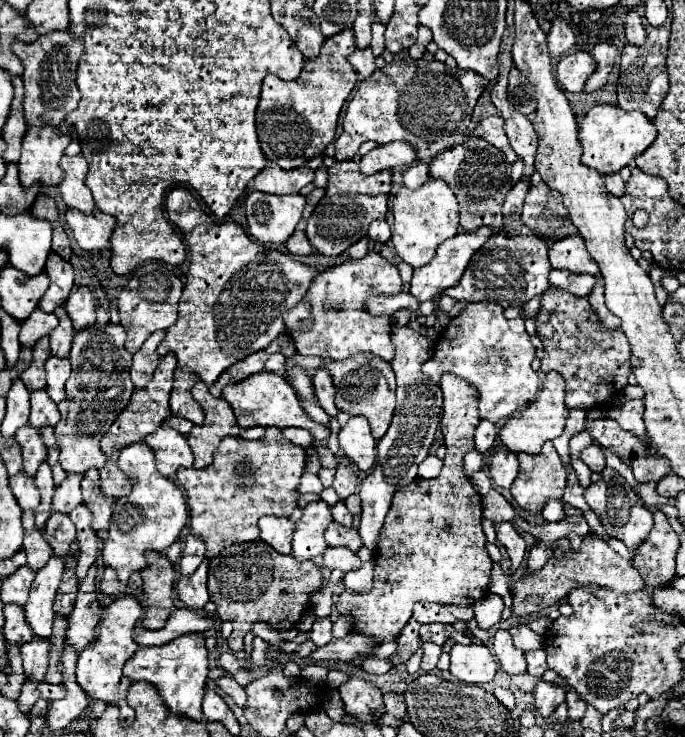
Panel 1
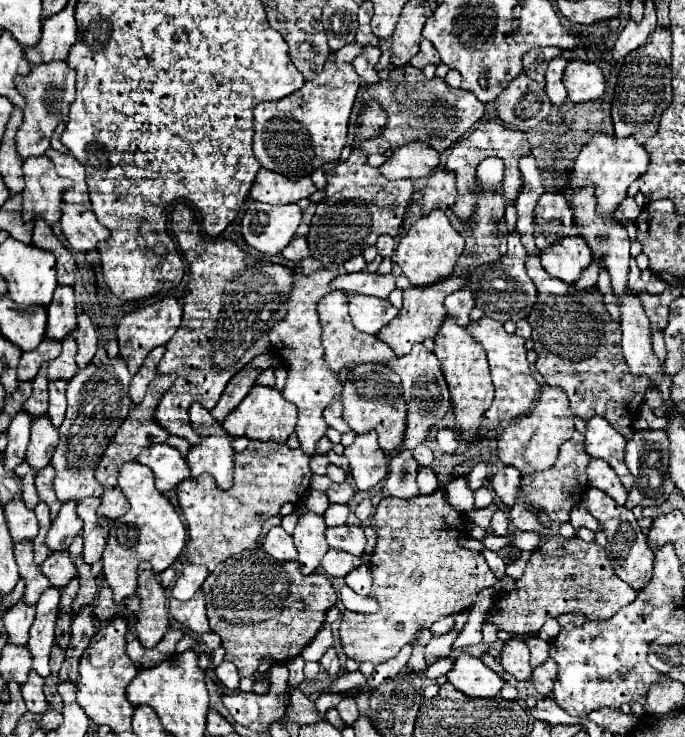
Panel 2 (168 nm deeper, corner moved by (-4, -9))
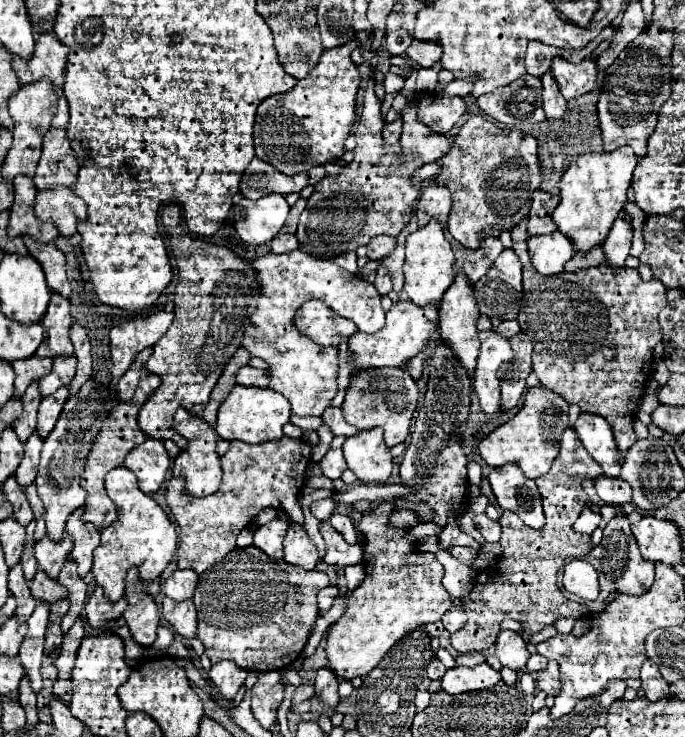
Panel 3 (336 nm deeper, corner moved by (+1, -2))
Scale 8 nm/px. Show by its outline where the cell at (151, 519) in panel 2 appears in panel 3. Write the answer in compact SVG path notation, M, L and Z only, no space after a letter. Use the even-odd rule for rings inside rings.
M118 466L106 474L106 492L116 504L118 518L102 530L102 542L94 550L92 574L104 588L106 598L116 602L124 596L124 580L130 566L140 566L142 580L156 580L164 572L176 554L178 532L176 524L156 504L156 500L138 488L138 478L126 466Z

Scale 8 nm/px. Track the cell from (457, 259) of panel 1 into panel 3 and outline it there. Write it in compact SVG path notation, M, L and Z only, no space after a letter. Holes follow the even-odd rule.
M400 300L396 302L388 312L386 312L386 324L380 332L376 334L362 334L356 332L350 340L348 346L356 356L356 368L370 368L370 366L402 366L408 358L416 356L426 348L434 332L438 330L438 308L436 304L426 304L426 306L414 306L410 300Z

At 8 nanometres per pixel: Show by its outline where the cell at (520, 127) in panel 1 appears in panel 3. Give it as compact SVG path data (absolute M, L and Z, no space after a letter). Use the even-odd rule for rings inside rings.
M528 216L522 218L520 226L514 226L512 230L512 248L516 252L516 256L522 258L522 276L524 276L524 298L522 298L522 306L520 306L520 312L518 312L518 322L520 322L520 328L522 332L530 338L530 342L534 344L534 356L532 356L532 362L534 362L534 372L538 376L538 380L550 388L552 392L560 394L568 404L578 404L584 412L592 412L592 414L600 414L604 416L612 430L614 430L614 436L616 436L616 442L618 442L618 450L620 450L620 458L624 458L626 450L636 442L636 434L632 430L632 424L634 424L634 418L636 418L636 410L638 410L638 402L640 402L640 396L644 394L644 388L646 388L646 382L650 380L652 376L652 350L654 346L662 340L662 332L660 332L660 324L658 324L658 314L660 310L668 304L666 300L666 286L660 282L660 280L650 280L650 282L642 282L638 270L634 268L622 268L618 272L614 270L606 270L606 266L596 266L596 268L588 268L588 270L578 270L578 272L562 272L562 274L554 274L554 276L544 276L544 274L538 274L534 270L534 266L530 266L528 260L524 260L526 256L526 240L528 240L528 234L526 234L526 222L528 222Z

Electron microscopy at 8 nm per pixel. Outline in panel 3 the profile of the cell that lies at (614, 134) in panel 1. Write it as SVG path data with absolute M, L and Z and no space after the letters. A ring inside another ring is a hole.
M620 146L612 152L590 152L582 154L570 164L560 180L560 204L554 210L554 224L566 234L578 252L586 252L592 246L604 242L610 226L624 208L626 192L630 188L632 172L638 158L630 146Z

